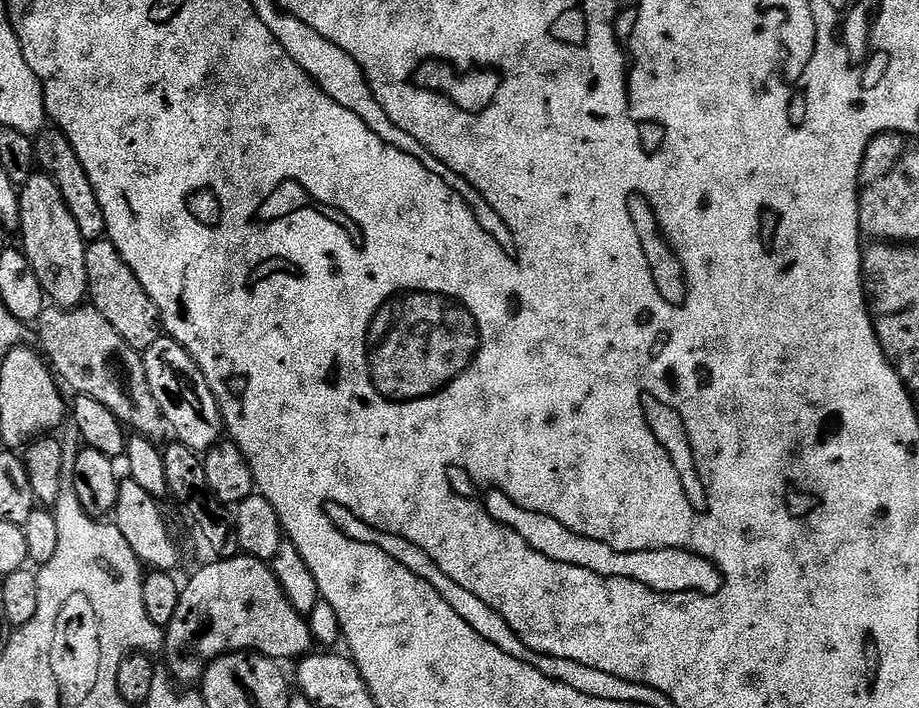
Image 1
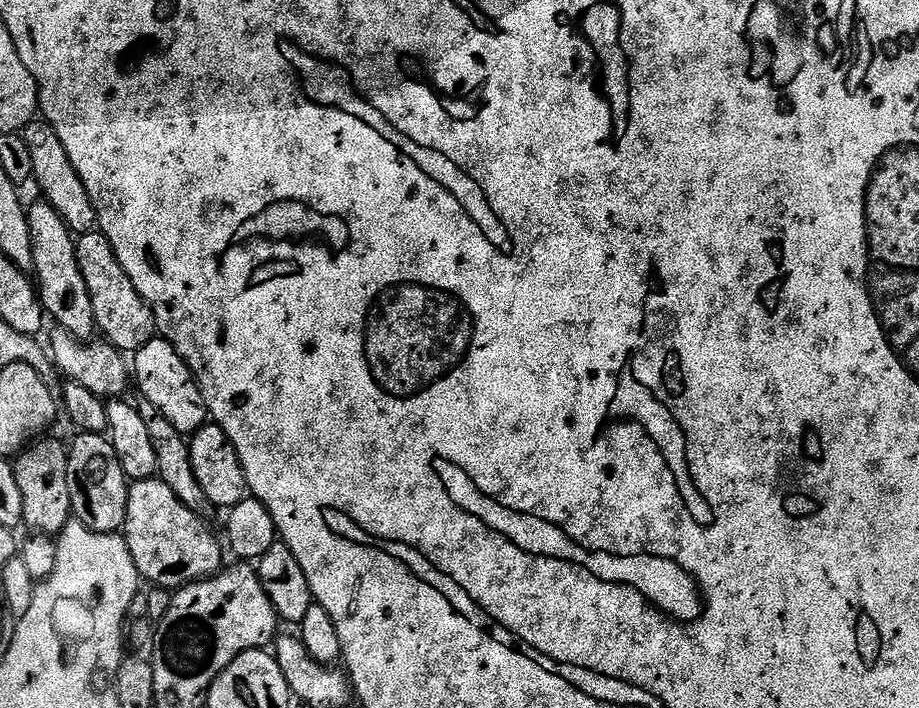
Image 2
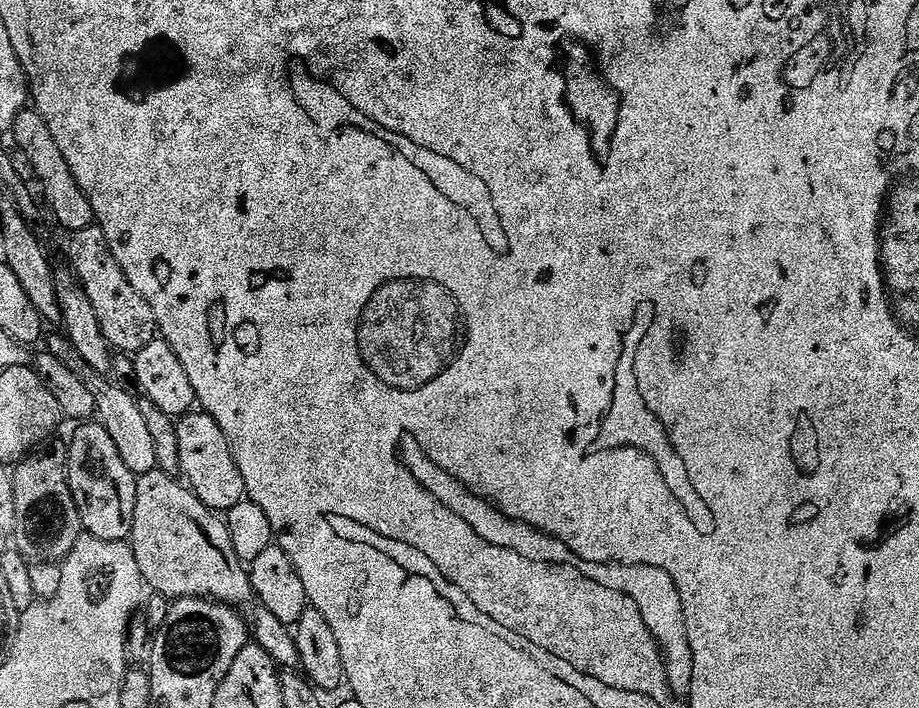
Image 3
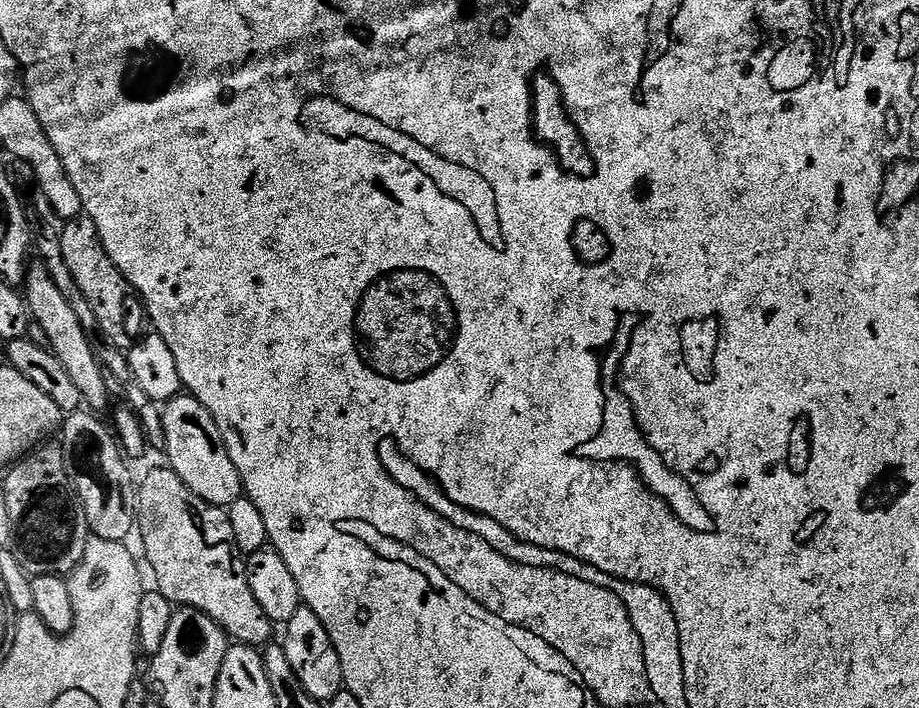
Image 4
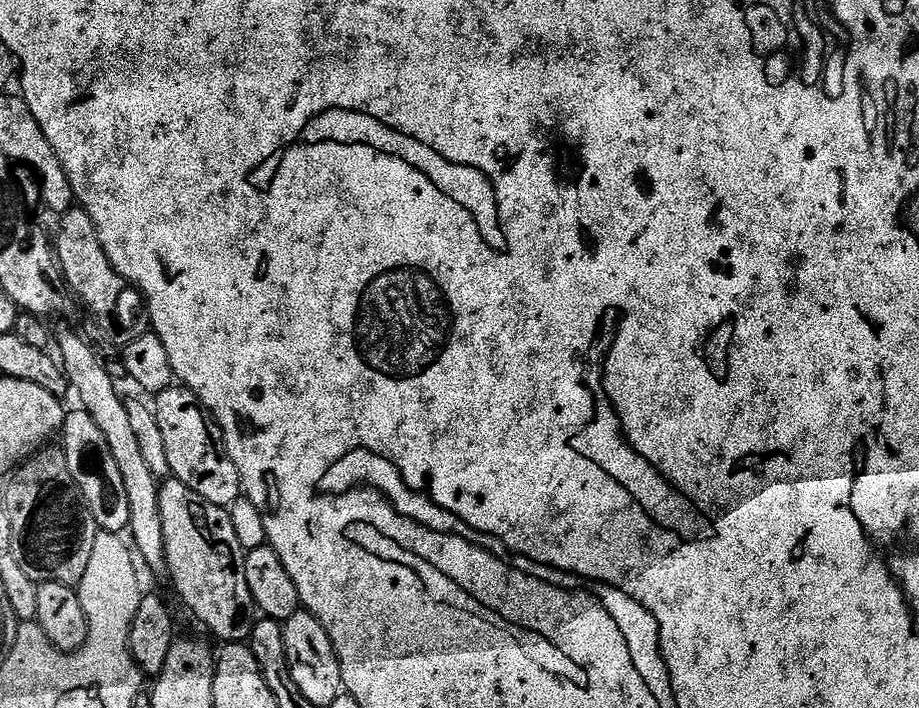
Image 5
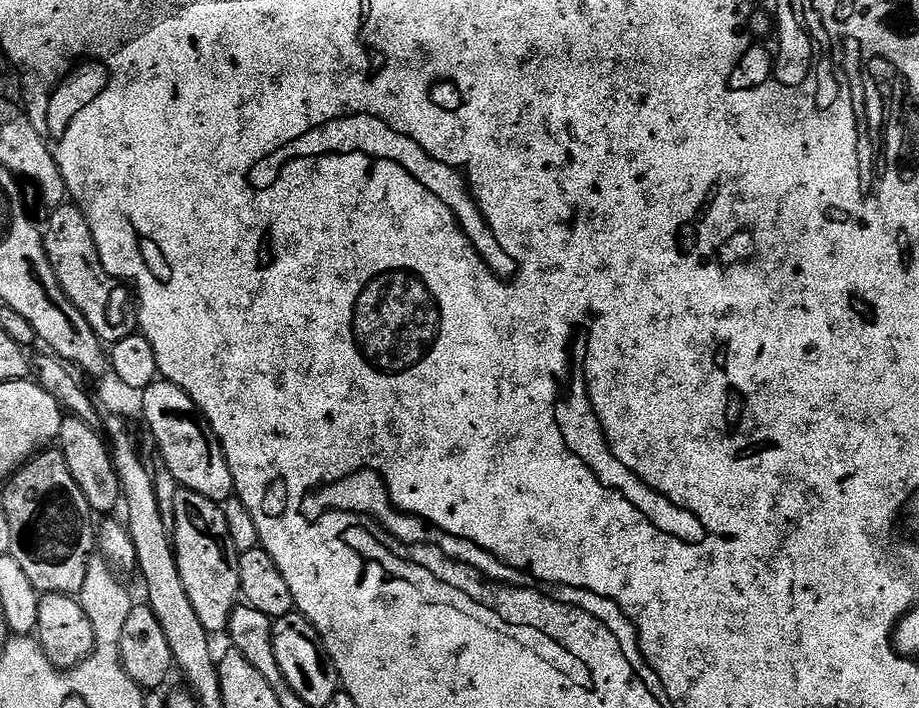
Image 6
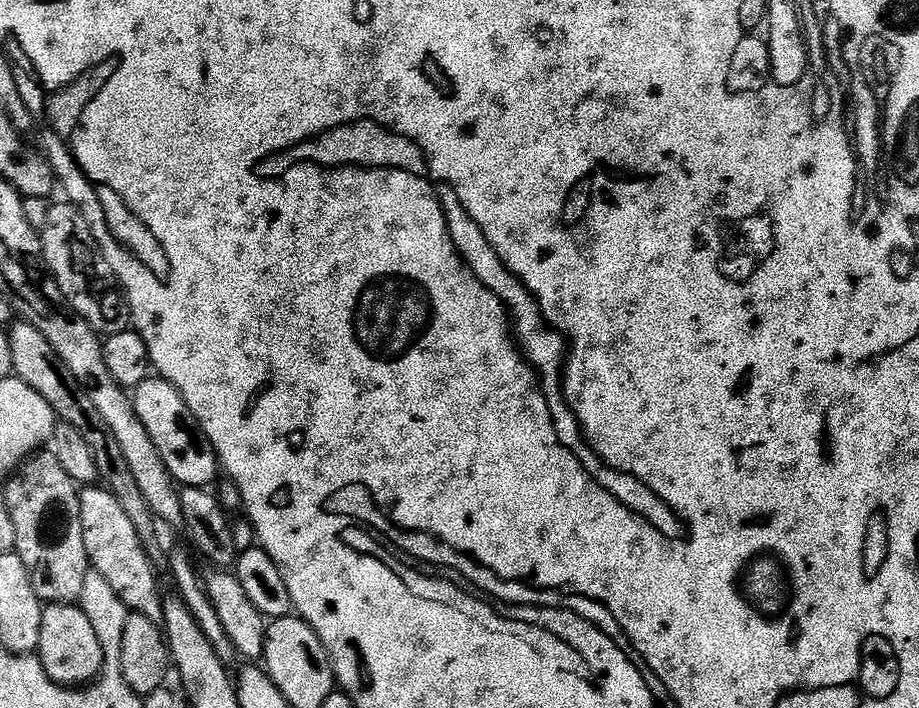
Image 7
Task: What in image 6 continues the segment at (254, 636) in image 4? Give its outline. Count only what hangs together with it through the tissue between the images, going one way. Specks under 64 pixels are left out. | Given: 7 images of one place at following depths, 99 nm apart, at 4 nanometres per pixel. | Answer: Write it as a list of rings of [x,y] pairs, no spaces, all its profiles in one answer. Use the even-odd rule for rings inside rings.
[[[180,488],[174,497],[174,515],[177,522],[174,547],[178,574],[182,574],[182,582],[186,586],[186,594],[209,634],[223,633],[230,622],[230,614],[236,609],[240,594],[240,558],[227,532],[226,514],[223,507],[210,498],[198,494],[189,488]]]

